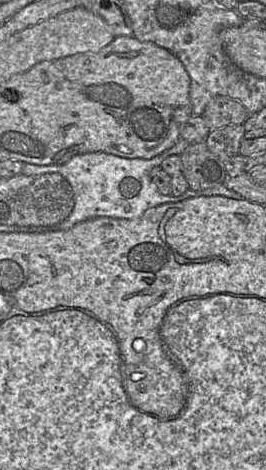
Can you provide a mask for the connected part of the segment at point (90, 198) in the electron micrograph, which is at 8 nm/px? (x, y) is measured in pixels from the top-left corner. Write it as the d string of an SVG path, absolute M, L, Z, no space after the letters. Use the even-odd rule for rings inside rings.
M180 138L173 147L151 159L127 159L103 152L78 154L62 164L34 165L25 163L21 173L31 176L57 173L70 184L74 195L74 207L63 221L51 226L51 228L56 228L56 231L67 230L77 223L96 217L130 220L158 205L180 202L187 197L201 196L201 191L190 189L179 196L163 195L159 193L149 176L150 170L160 166L165 157L173 154L180 155L188 145L186 140Z

